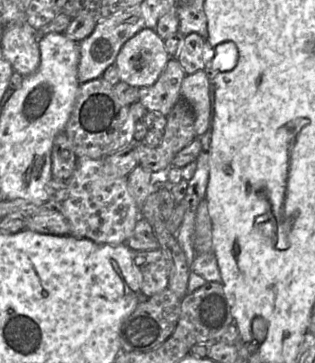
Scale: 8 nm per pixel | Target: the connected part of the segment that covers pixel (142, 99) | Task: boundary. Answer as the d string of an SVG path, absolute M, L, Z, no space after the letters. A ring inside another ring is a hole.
M171 57L157 81L148 87L139 89L138 102L147 111L167 116L181 98L181 84L186 75L179 61Z

